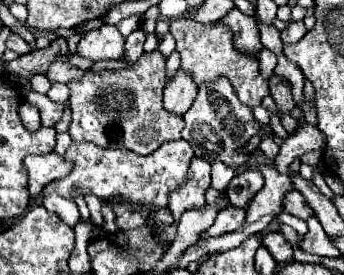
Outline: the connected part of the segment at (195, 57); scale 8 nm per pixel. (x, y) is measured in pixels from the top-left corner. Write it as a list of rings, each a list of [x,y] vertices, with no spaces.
[[[175,18],[171,20],[169,32],[173,34],[181,54],[181,68],[189,70],[197,84],[213,82],[217,76],[227,76],[229,80],[235,80],[235,94],[245,106],[257,106],[269,94],[269,86],[259,74],[257,58],[243,56],[233,48],[233,34],[227,26],[205,26],[193,18]]]

